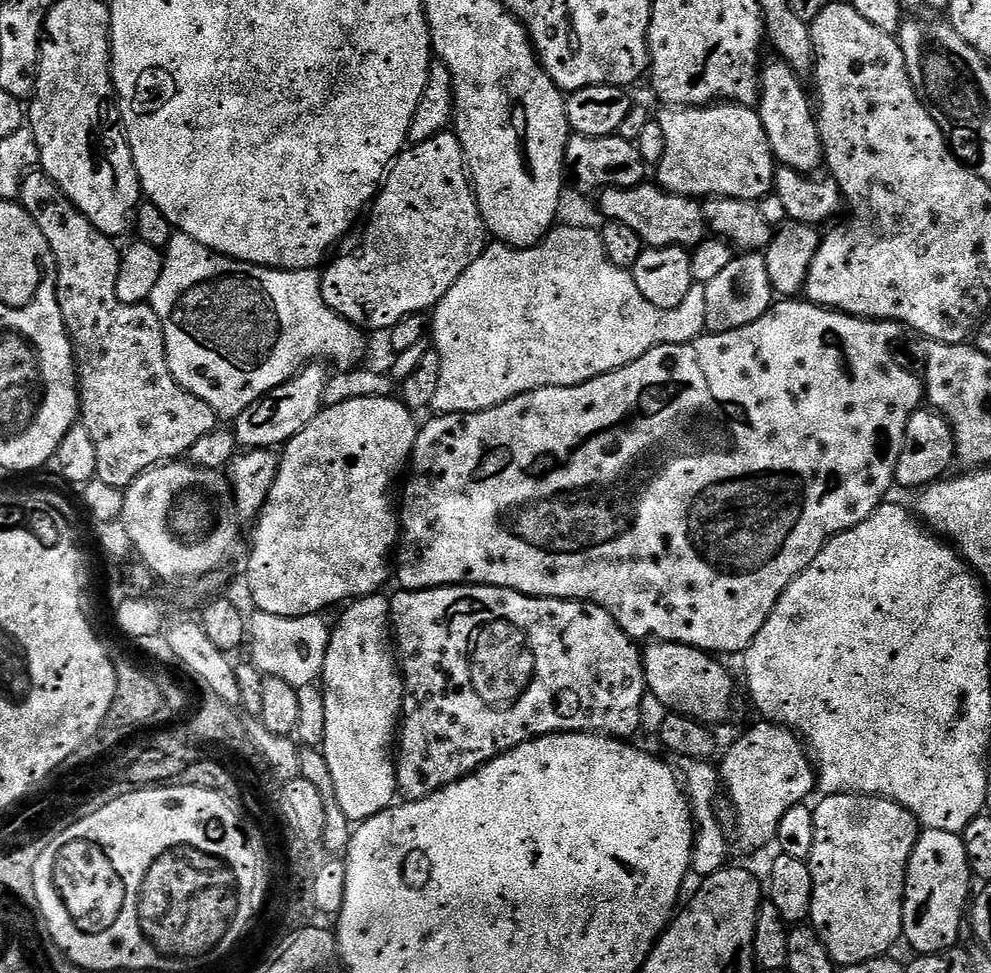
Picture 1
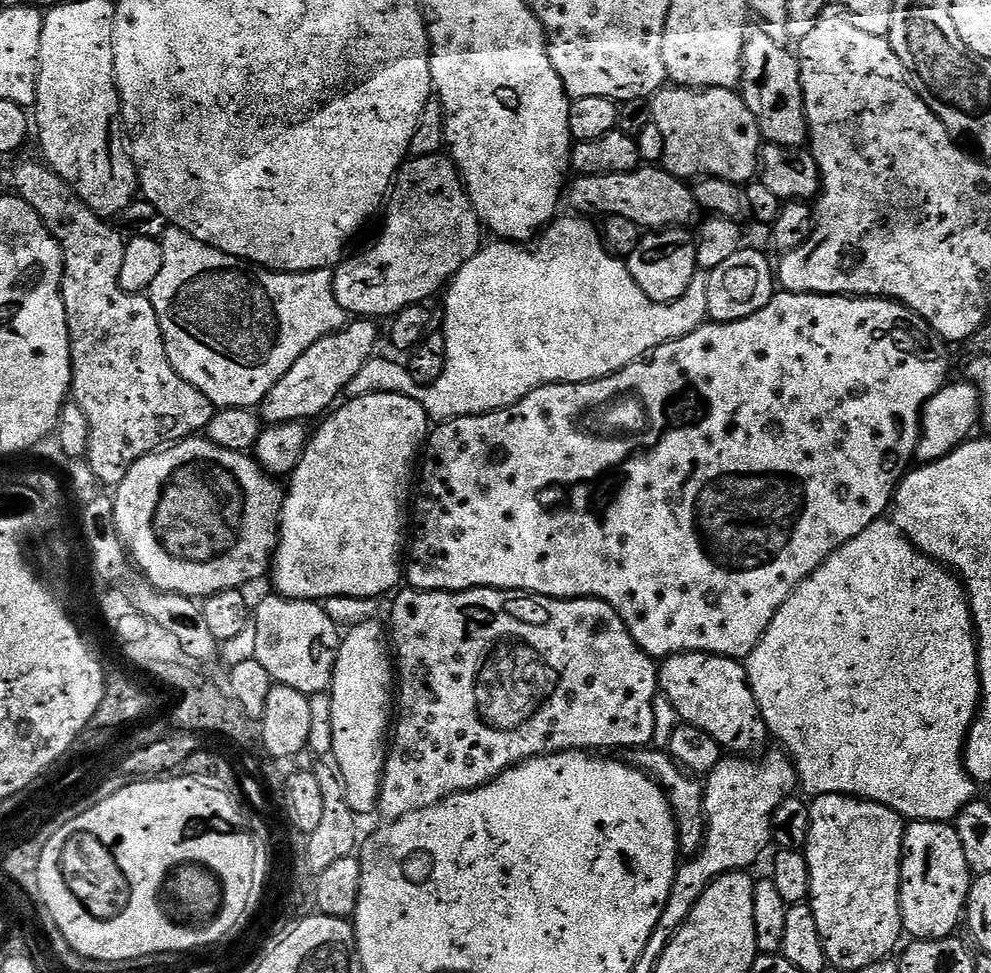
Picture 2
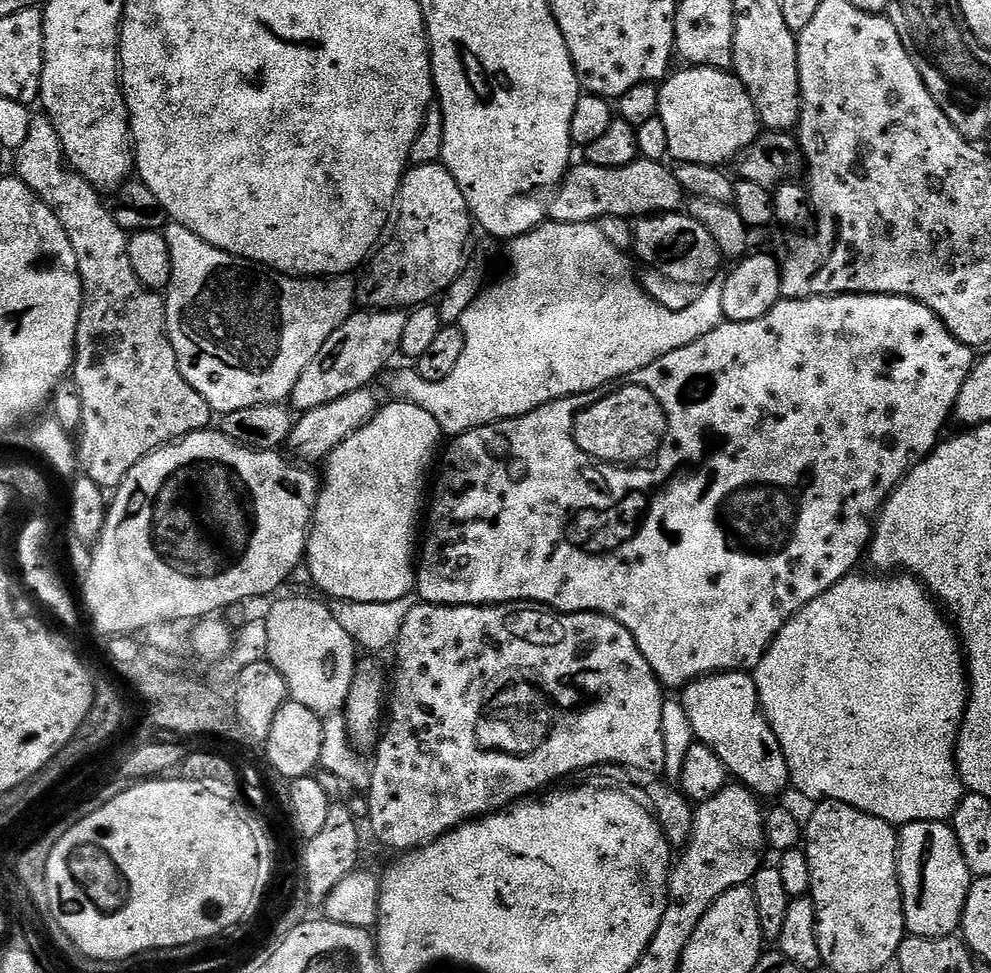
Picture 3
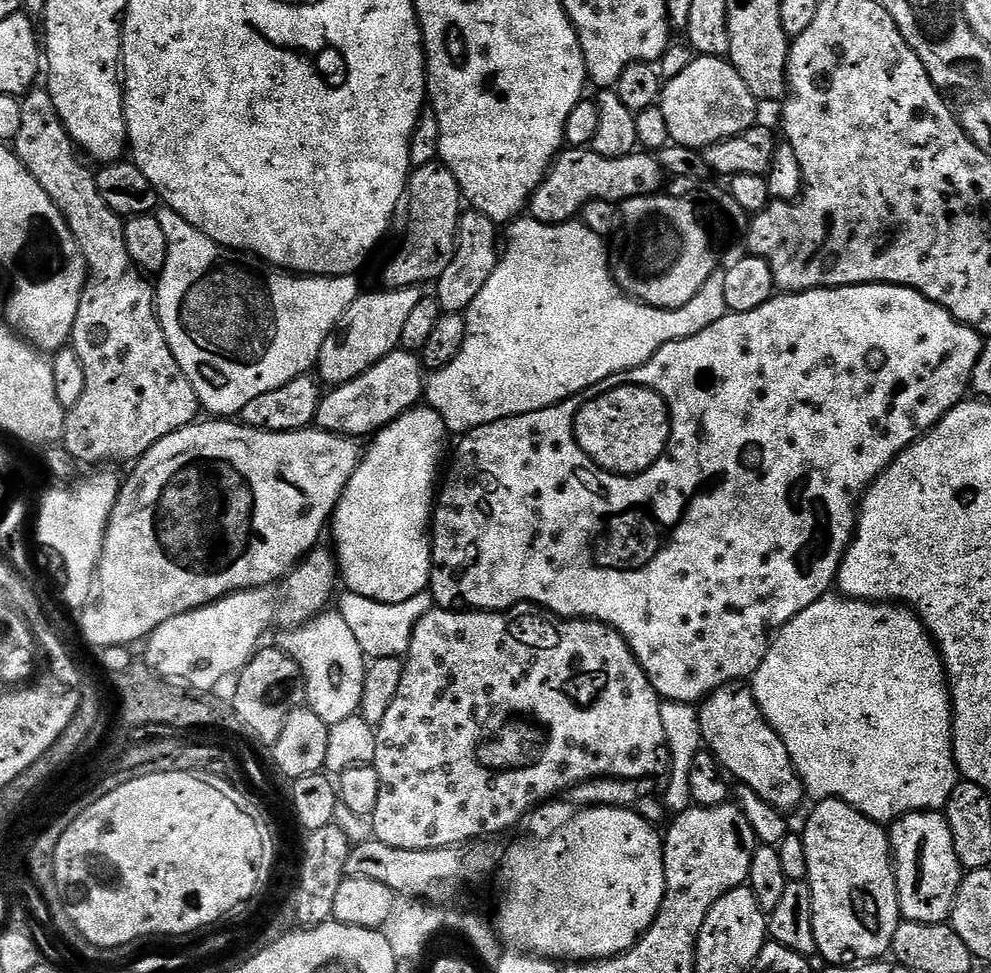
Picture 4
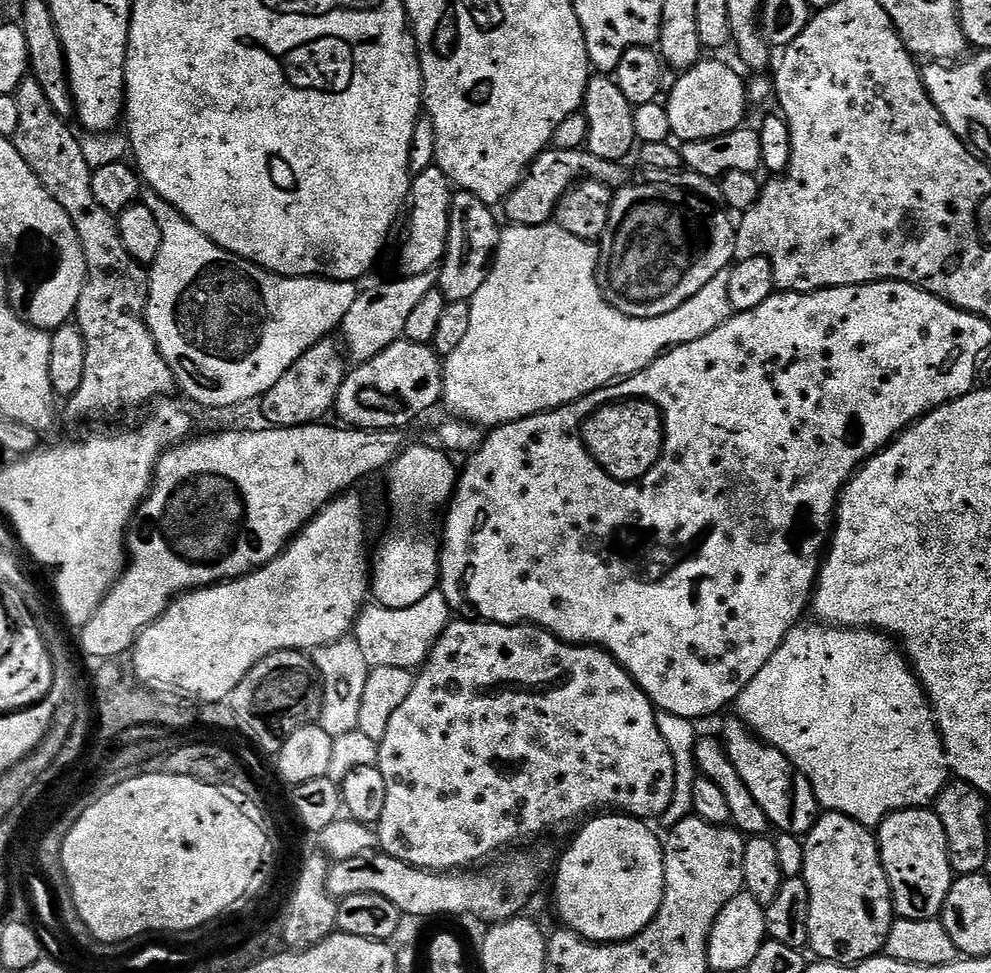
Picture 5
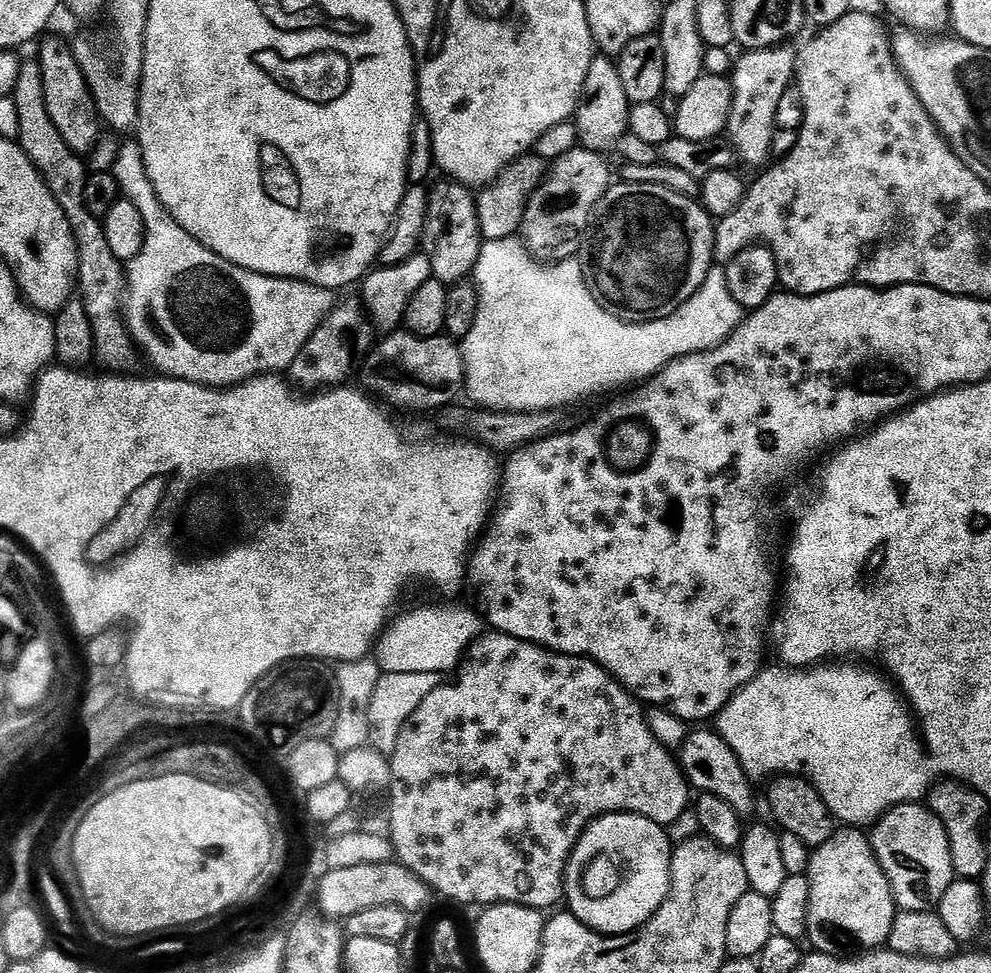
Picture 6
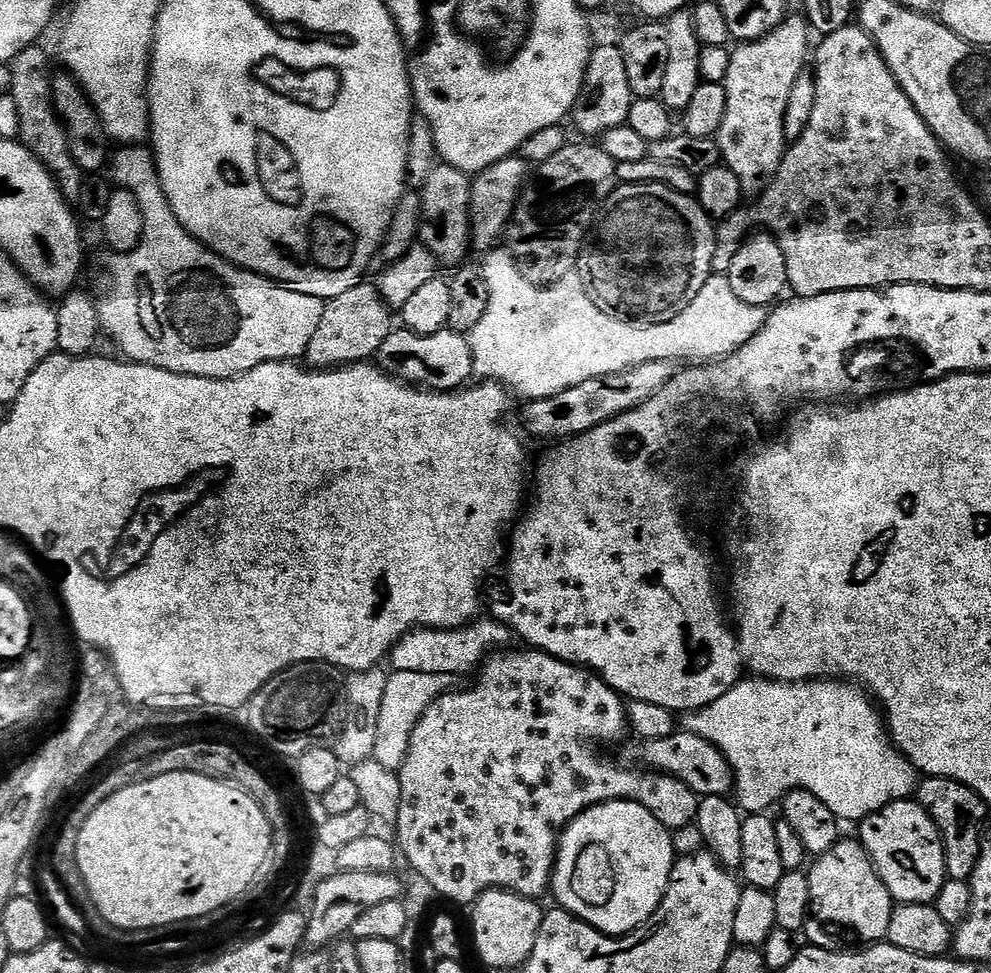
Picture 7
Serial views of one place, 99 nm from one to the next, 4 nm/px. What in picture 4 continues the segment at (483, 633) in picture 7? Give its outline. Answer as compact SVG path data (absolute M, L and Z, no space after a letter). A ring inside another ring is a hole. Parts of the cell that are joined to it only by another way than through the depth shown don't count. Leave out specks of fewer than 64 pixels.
M345 591L343 595L339 597L339 600L341 599L338 605L339 614L342 618L346 618L346 626L350 626L358 646L362 646L365 657L373 661L407 656L414 626L418 626L421 618L434 607L431 591L423 592L406 602L397 604L374 602L370 598L362 598L350 591Z

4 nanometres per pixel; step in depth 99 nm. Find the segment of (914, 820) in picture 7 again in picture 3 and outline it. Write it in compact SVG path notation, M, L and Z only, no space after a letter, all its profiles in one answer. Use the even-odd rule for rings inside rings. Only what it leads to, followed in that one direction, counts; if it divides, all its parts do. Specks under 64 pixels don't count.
M923 820L903 825L898 832L898 863L905 929L922 938L953 935L964 919L966 898L974 877L966 866L966 858L962 858L951 823Z

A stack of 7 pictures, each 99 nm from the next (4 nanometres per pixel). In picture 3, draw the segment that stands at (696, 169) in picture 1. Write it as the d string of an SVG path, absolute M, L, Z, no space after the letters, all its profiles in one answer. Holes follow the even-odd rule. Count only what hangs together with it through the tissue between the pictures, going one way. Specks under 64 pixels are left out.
M684 66L681 72L675 72L659 85L658 115L662 126L666 126L668 156L680 164L724 166L727 160L735 161L762 131L754 102L750 102L750 94L744 89L742 82L731 71L722 68Z

